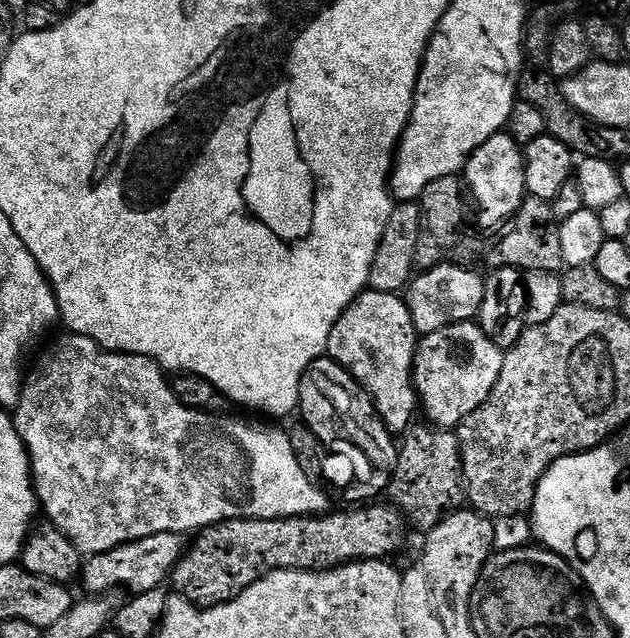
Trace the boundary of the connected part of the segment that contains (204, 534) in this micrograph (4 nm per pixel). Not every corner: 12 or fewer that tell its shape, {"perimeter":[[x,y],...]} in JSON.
{"perimeter":[[384,504],[225,520],[169,577],[198,608],[280,568],[391,558],[409,525]]}

